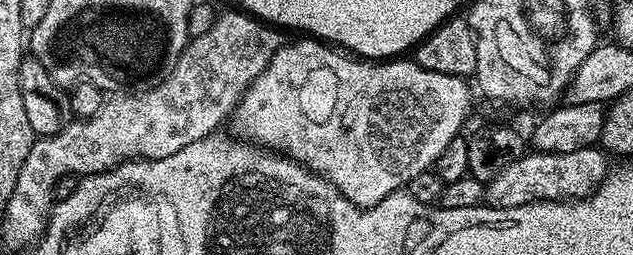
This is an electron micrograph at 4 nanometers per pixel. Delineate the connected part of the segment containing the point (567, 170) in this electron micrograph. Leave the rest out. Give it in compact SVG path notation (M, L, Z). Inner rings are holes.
M596 146L584 147L571 153L526 153L520 159L511 161L511 165L507 165L507 169L503 169L503 173L496 175L491 182L484 184L484 202L490 207L511 209L542 201L583 199L586 195L593 194L605 180L611 170L609 162L610 156Z

